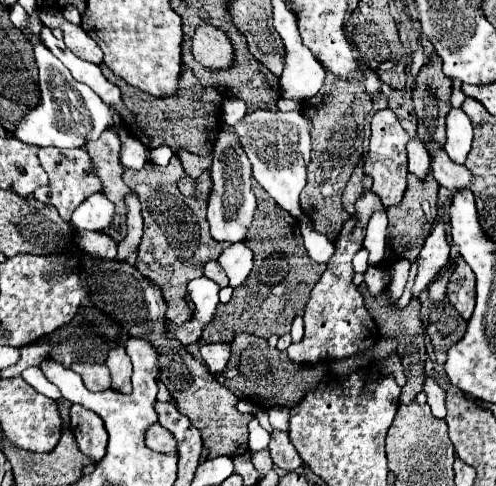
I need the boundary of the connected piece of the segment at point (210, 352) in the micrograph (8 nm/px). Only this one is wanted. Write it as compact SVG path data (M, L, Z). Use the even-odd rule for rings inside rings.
M214 343L214 345L200 345L200 355L202 361L206 363L208 371L218 375L226 369L228 357L230 357L230 347L224 343Z

